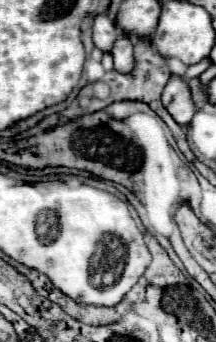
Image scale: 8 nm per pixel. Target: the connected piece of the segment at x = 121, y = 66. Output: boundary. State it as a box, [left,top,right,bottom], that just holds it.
[111,32,133,72]

